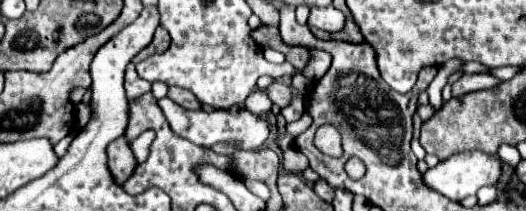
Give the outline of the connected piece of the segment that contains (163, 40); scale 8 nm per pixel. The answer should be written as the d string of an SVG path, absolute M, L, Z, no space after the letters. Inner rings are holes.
M157 27L155 37L153 37L153 43L139 53L139 59L133 59L133 61L139 63L141 59L145 59L145 57L149 57L149 55L153 55L153 53L163 53L169 45L171 45L171 37L167 35L167 31L165 31L163 27Z

